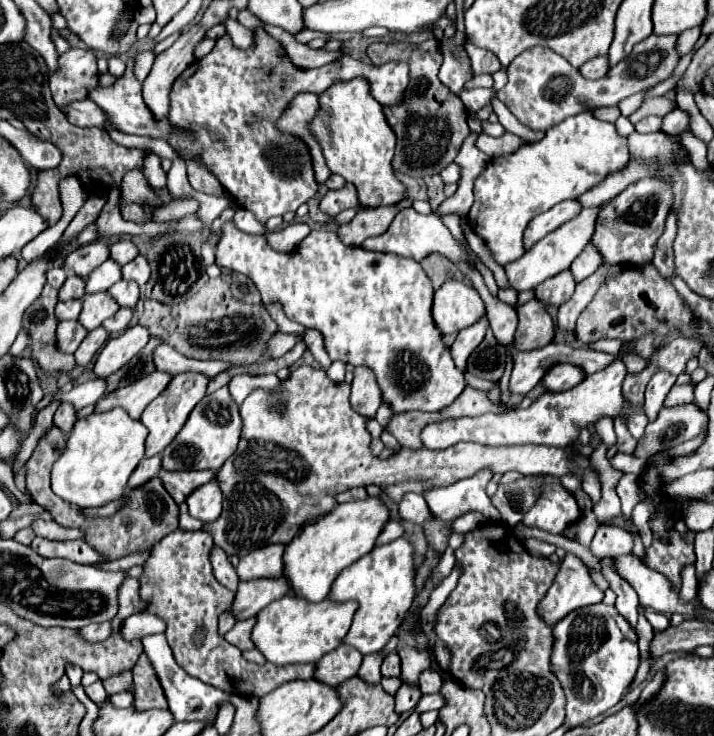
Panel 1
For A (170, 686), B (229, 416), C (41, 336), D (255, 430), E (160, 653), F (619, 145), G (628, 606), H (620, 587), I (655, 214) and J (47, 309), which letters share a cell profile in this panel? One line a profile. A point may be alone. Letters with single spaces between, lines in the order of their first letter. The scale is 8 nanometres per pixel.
A E
B
C J
D
F
G H
I

